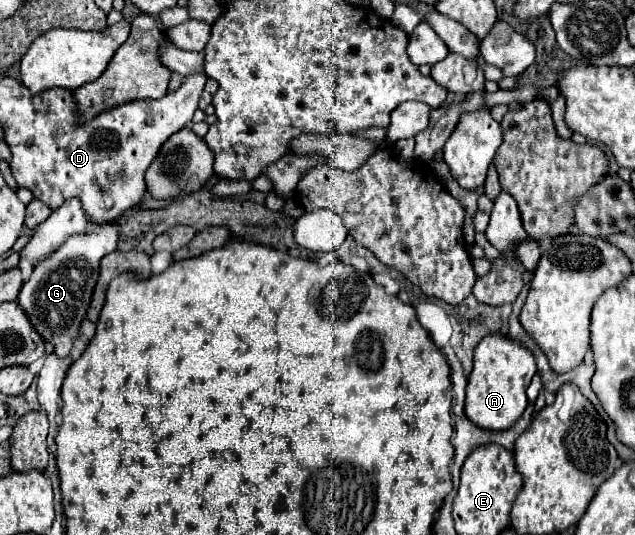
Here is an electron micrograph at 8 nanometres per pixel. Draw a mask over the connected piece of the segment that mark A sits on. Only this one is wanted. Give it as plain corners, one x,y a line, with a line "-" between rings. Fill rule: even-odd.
487,335
475,347
475,365
469,375
465,415
483,429
503,431
513,427
527,407
527,387
537,373
537,363
531,351
525,351
521,343
513,343
507,335

